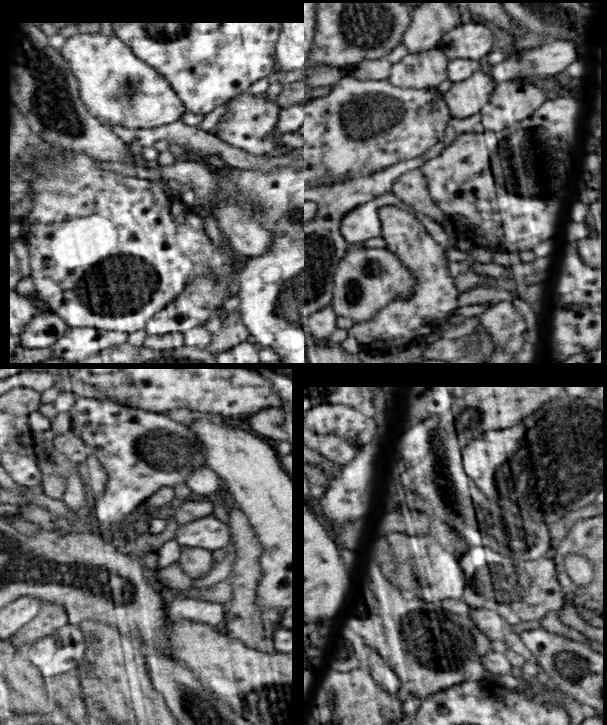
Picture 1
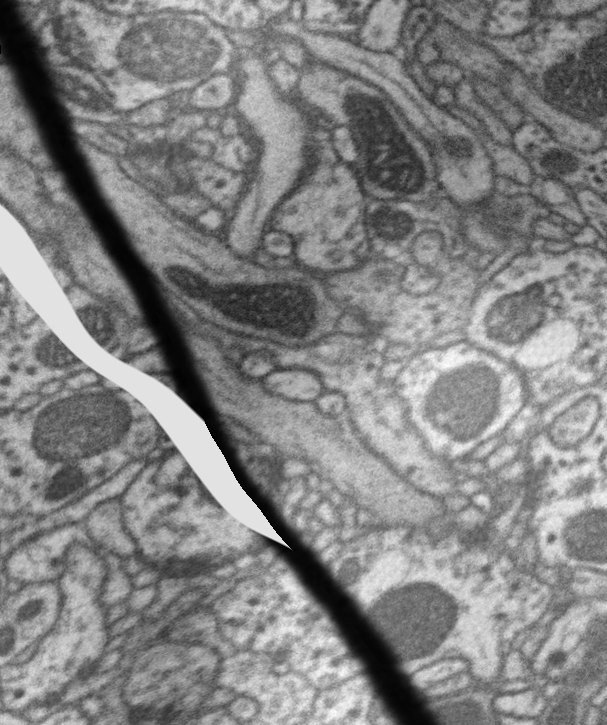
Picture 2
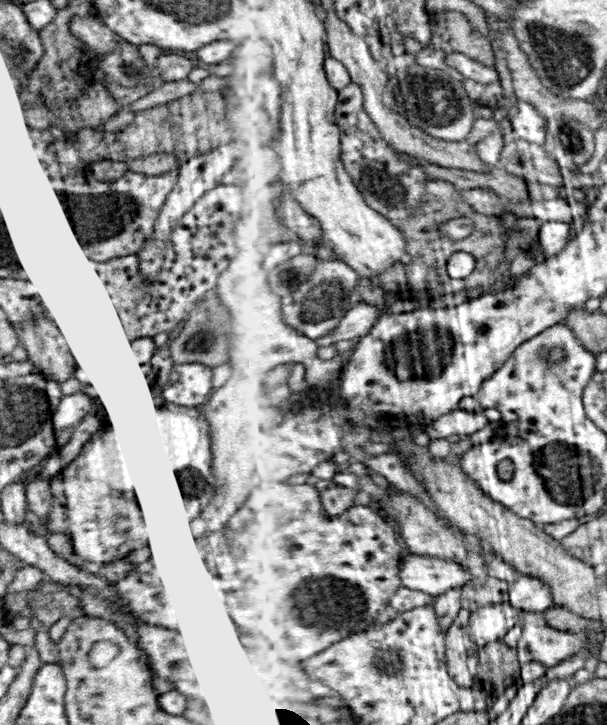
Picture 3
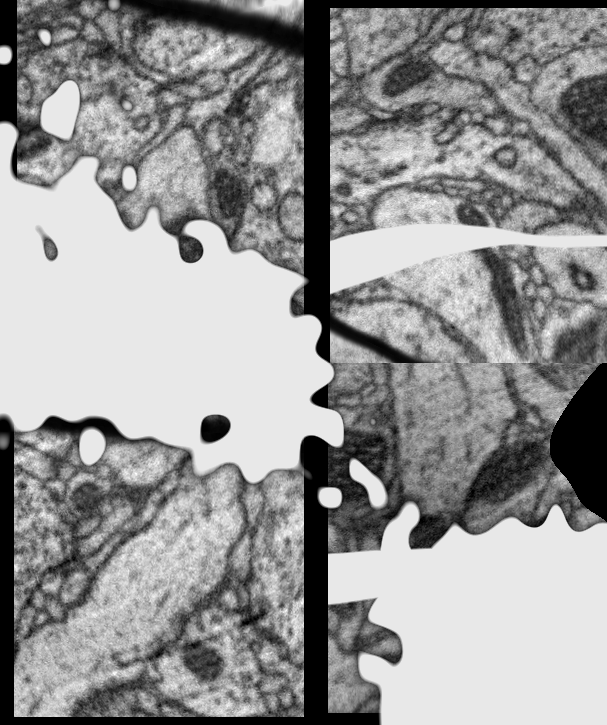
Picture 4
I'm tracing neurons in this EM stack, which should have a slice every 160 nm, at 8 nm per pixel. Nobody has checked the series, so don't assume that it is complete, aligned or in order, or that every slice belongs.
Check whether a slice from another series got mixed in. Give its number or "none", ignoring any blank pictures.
4

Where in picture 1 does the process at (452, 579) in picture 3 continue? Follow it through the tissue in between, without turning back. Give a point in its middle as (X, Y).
(46, 329)

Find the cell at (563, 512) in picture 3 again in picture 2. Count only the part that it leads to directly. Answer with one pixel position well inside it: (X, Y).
(580, 521)

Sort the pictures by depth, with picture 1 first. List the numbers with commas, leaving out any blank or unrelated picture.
1, 2, 3

